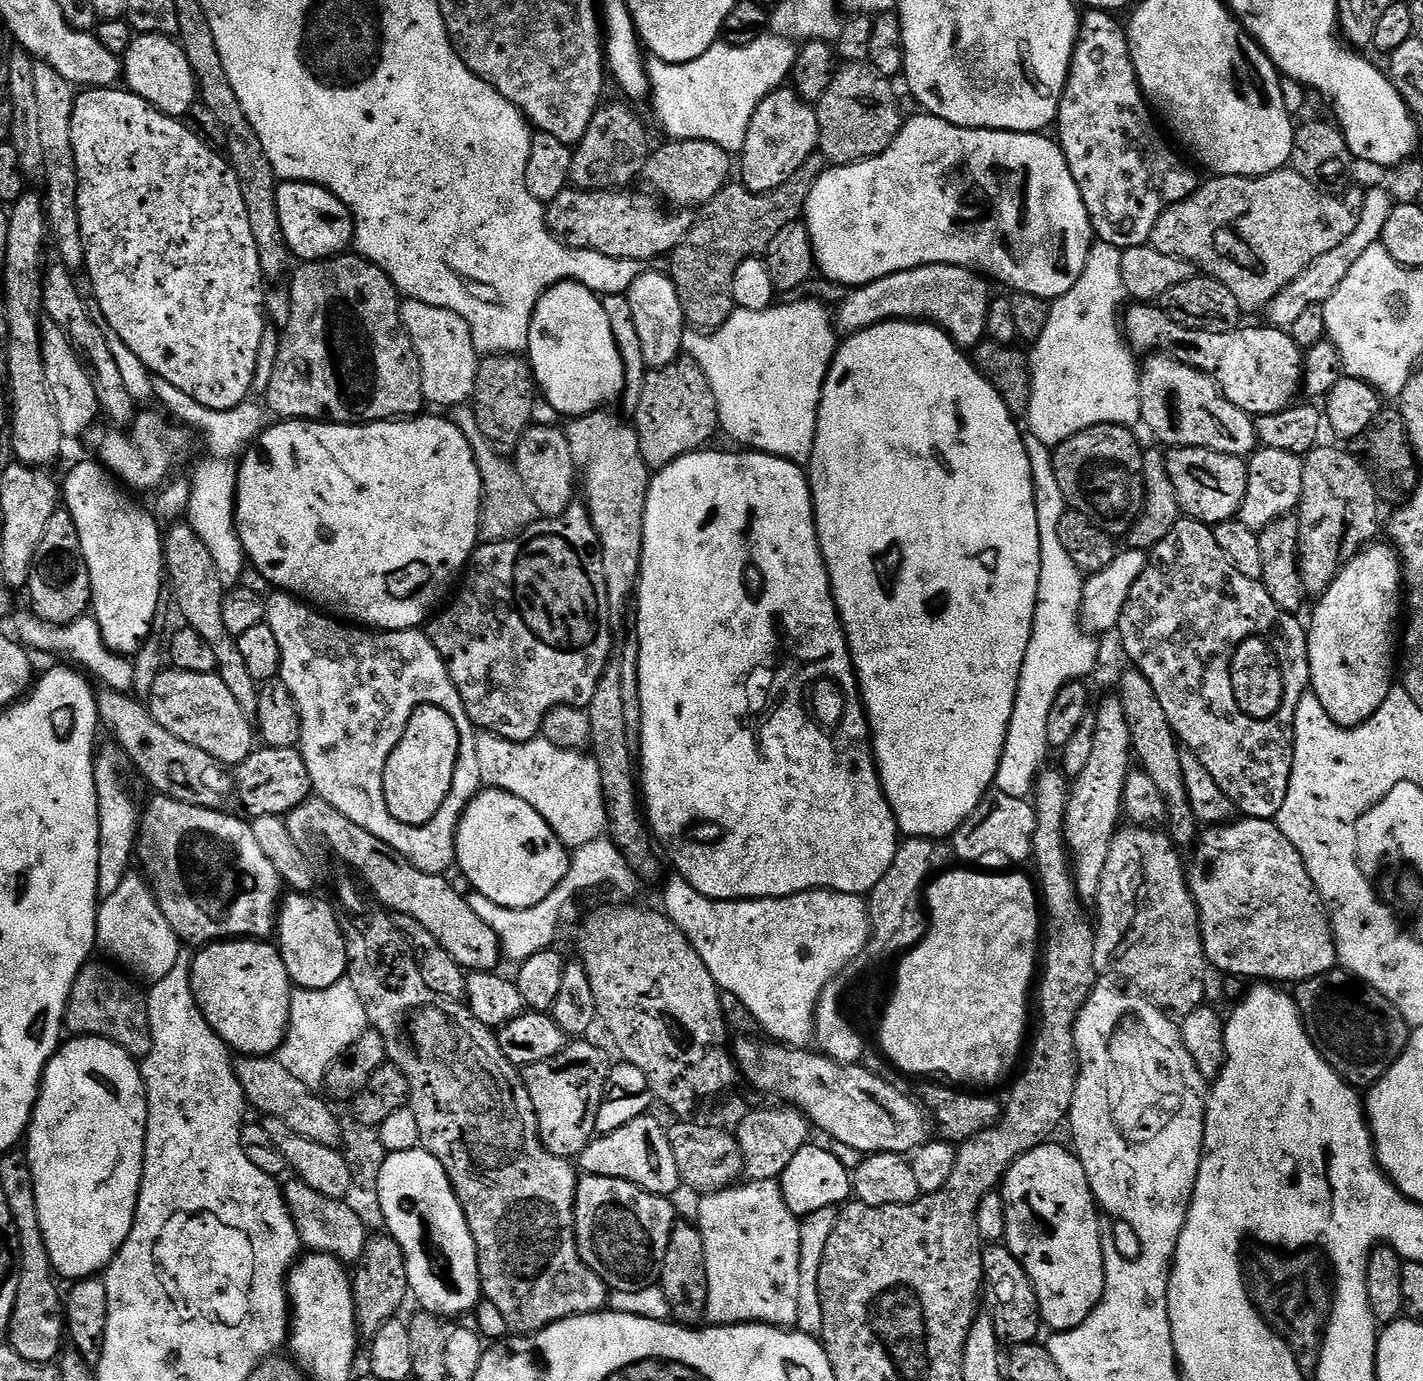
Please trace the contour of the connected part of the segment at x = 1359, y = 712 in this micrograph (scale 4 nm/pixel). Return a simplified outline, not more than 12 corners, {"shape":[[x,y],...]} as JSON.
{"shape":[[1373,543],[1319,597],[1311,691],[1343,728],[1392,693],[1402,565]]}

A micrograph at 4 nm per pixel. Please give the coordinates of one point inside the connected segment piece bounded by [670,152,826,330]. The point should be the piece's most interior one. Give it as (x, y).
(738, 225)

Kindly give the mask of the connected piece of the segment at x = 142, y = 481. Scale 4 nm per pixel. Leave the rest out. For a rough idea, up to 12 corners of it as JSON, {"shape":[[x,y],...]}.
{"shape":[[141,411],[101,438],[99,463],[129,489],[163,489],[189,429]]}

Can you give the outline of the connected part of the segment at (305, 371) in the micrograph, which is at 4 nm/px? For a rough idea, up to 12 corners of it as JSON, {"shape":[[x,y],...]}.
{"shape":[[359,254],[299,265],[277,417],[425,411],[402,297]]}

